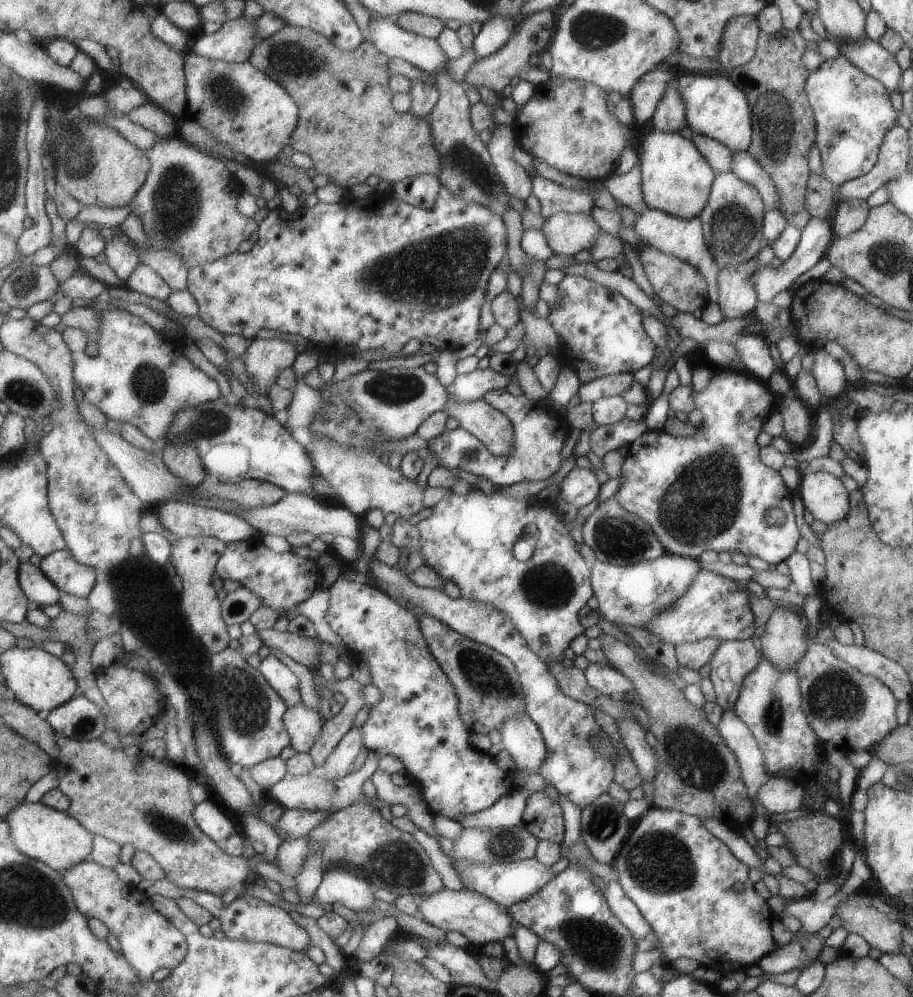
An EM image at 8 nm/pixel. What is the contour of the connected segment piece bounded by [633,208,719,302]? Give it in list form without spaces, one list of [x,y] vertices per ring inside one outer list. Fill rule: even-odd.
[[[647,208],[639,213],[639,217],[637,217],[635,224],[633,224],[633,229],[645,245],[649,245],[659,252],[674,256],[687,264],[693,265],[693,268],[696,268],[701,273],[701,276],[707,283],[707,300],[715,302],[718,300],[716,276],[719,270],[713,257],[709,254],[708,248],[705,246],[699,217],[681,219],[655,209]]]

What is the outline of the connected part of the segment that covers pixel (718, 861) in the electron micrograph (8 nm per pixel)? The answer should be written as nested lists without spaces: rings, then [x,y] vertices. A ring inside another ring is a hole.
[[[651,806],[637,820],[633,830],[626,833],[611,866],[617,870],[616,881],[625,896],[635,904],[656,934],[666,962],[685,957],[726,976],[755,965],[776,947],[772,937],[773,914],[766,900],[756,893],[754,884],[749,880],[747,865],[737,860],[695,815]],[[735,882],[743,884],[741,892],[733,890]]]

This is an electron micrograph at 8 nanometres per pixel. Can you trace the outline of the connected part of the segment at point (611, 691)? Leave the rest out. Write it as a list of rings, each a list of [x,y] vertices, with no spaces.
[[[589,663],[583,674],[587,684],[602,695],[625,697],[635,692],[633,683],[613,668]]]

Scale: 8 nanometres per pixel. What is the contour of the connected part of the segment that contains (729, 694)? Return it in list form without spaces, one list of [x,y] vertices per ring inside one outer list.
[[[751,639],[720,642],[708,660],[708,678],[716,694],[716,703],[722,710],[733,706],[743,678],[756,667],[761,657]]]

